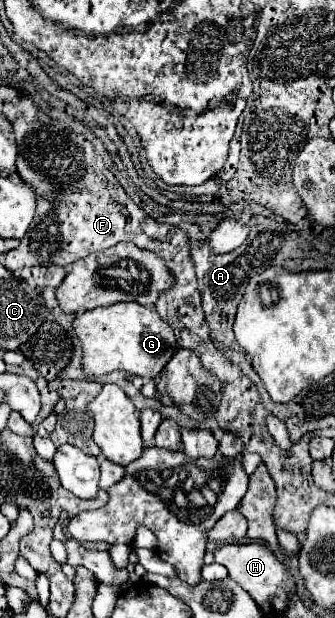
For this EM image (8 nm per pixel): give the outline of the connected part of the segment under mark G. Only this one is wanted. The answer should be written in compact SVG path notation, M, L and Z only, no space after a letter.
M115 303L79 313L73 329L83 345L83 367L87 375L105 375L123 369L131 375L155 379L177 351L173 329L157 317L157 311L137 303Z

